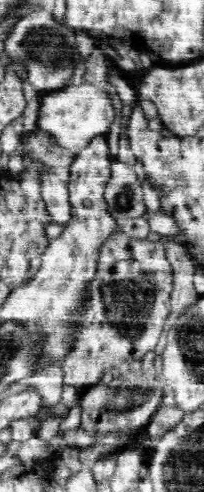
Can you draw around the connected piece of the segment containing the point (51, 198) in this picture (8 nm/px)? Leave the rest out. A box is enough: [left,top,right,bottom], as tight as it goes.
[41,170,73,227]

